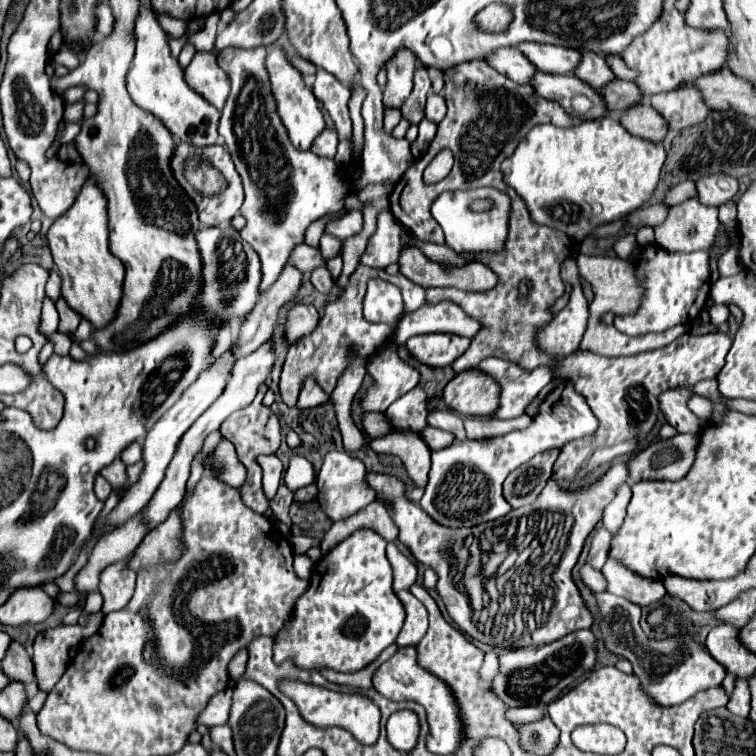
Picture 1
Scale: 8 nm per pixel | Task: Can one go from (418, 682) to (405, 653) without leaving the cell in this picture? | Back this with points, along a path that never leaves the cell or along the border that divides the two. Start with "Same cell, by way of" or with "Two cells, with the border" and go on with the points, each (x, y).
Same cell, by way of (408, 669)

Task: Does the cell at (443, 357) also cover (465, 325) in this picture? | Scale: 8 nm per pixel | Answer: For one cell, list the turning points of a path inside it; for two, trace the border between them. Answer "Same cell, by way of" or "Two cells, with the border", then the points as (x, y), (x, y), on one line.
Two cells, with the border (406, 344), (409, 338), (423, 334), (456, 334), (465, 338), (471, 338)

